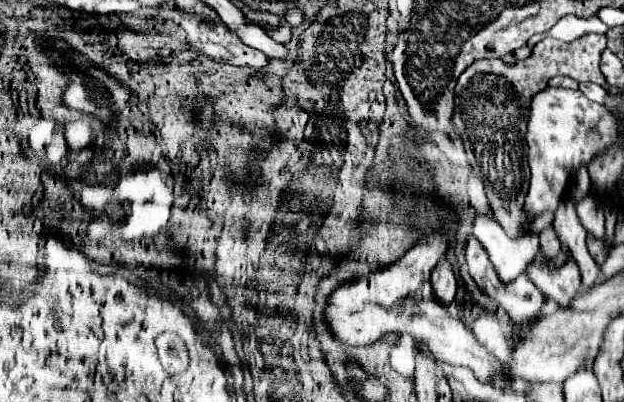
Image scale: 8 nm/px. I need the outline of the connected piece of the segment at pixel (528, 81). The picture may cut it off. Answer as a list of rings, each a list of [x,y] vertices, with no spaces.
[[[600,34],[582,36],[580,40],[574,40],[570,44],[538,42],[536,48],[532,48],[532,56],[516,62],[516,66],[506,66],[502,60],[476,60],[458,78],[452,122],[460,140],[464,142],[468,162],[472,166],[476,158],[474,168],[484,182],[494,220],[510,238],[518,238],[520,234],[528,232],[532,224],[532,216],[524,206],[528,188],[524,174],[530,174],[526,164],[526,124],[532,96],[546,90],[548,80],[554,76],[586,78],[586,82],[606,84],[598,66],[604,48],[606,36]]]

